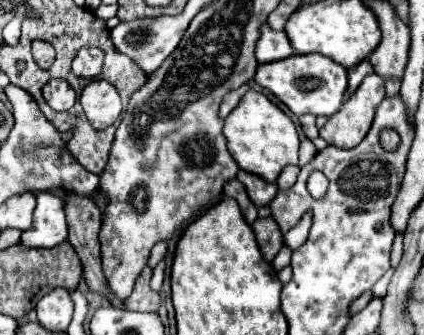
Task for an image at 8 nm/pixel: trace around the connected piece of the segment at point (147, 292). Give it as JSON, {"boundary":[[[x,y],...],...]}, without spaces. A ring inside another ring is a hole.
{"boundary":[[[145,267],[141,271],[141,275],[137,277],[131,297],[125,299],[127,311],[157,311],[159,309],[159,295],[155,291],[151,291],[151,287],[149,287],[151,273],[153,271],[149,267]]]}

